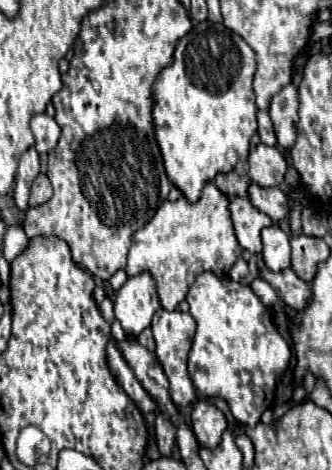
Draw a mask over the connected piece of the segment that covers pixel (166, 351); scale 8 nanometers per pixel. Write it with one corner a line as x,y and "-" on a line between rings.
158,309
154,313
152,319
152,333
154,333
154,341
156,341
156,357
162,363
162,369
170,381
170,397
178,407
186,407
196,399
196,389
188,377
186,371
186,361
188,361
188,351
192,347
192,337
196,331
196,321
192,319
190,313
182,313
182,311
166,311
166,309

